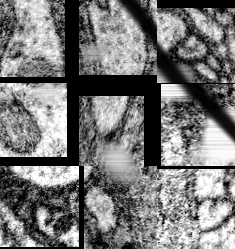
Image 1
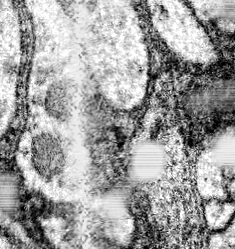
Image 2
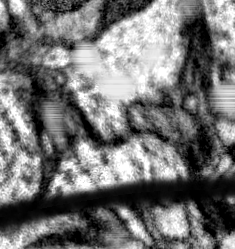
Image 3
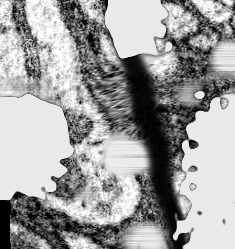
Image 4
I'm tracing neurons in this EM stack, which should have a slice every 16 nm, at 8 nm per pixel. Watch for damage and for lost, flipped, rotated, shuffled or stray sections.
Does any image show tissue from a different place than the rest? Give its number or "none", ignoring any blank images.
3

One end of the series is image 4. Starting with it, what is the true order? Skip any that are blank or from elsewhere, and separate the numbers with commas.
4, 2, 1

